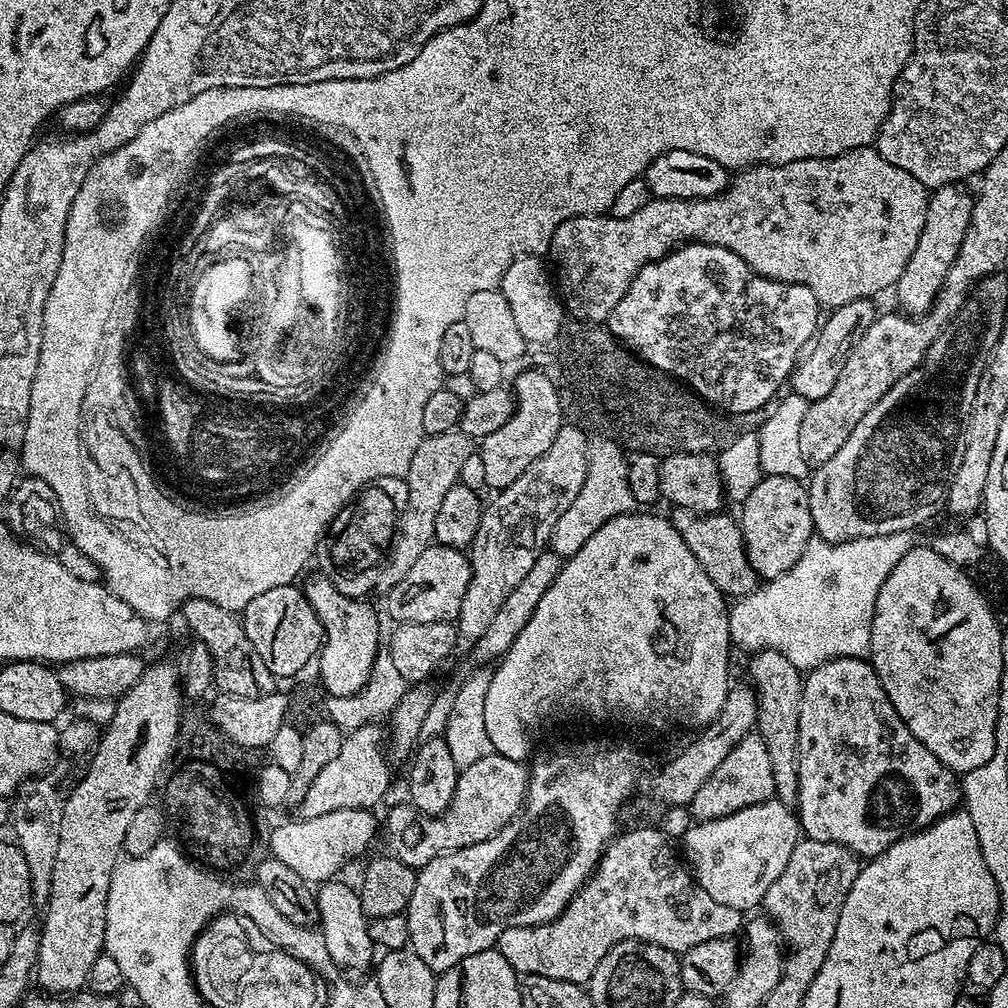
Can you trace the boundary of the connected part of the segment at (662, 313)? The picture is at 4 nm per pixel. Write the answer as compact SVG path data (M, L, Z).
M689 242L638 270L626 294L608 315L606 327L629 352L649 366L683 382L719 411L739 414L773 403L772 395L783 384L785 387L798 357L815 337L822 320L820 312L822 306L814 298L812 288L760 276L728 248Z

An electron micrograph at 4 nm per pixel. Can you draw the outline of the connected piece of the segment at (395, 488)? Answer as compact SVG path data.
M379 476L370 480L364 487L341 508L340 513L328 523L328 529L320 537L314 553L315 563L320 563L319 571L343 596L361 598L375 589L378 574L384 569L385 563L392 551L392 542L400 530L400 519L406 510L408 501L408 482L403 476Z

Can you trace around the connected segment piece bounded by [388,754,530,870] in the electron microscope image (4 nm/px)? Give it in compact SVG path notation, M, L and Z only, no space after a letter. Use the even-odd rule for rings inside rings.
M495 754L480 758L474 762L474 766L463 769L456 778L456 793L450 802L450 806L440 817L428 818L415 828L408 824L407 807L396 808L388 816L388 840L392 843L391 851L399 857L404 864L411 864L413 868L419 870L425 864L429 864L436 856L443 856L446 852L457 852L460 848L465 848L471 844L477 844L483 840L489 840L496 836L521 815L526 804L526 797L529 791L530 772L521 761L511 760L505 756Z

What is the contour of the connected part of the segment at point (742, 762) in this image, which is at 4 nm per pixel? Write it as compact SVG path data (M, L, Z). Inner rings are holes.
M759 734L743 736L739 742L718 762L718 770L712 774L700 786L694 794L691 807L696 808L697 817L715 818L726 816L738 808L744 808L747 804L759 803L771 797L775 793L774 770L770 766L770 754L766 754L765 743Z

